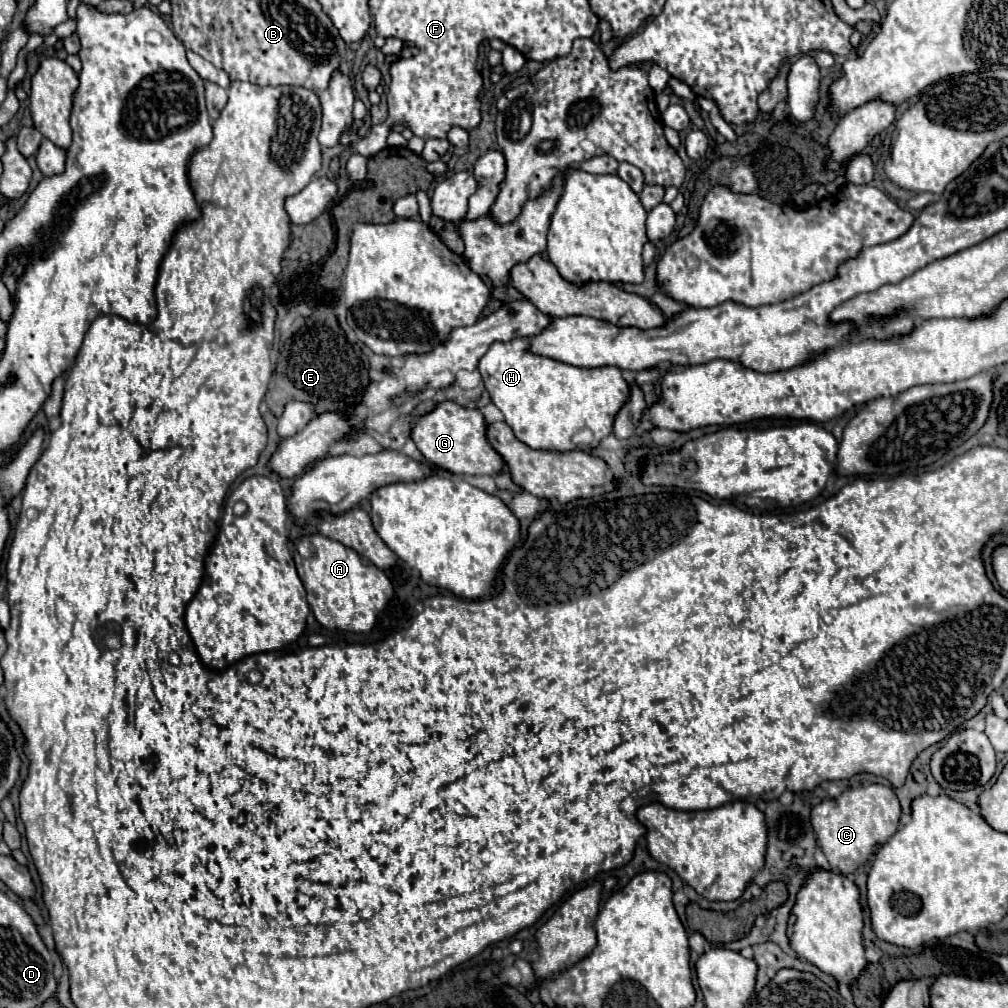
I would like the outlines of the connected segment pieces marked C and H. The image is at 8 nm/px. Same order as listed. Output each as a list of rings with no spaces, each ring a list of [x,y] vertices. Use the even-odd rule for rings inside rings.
[[[863,784],[845,790],[835,800],[827,800],[825,806],[815,806],[811,810],[811,824],[817,834],[817,844],[827,856],[829,864],[841,874],[851,874],[895,834],[899,826],[899,816],[901,806],[893,788],[883,784]]]
[[[517,338],[511,342],[495,342],[485,356],[479,360],[479,372],[491,402],[503,412],[505,422],[513,434],[531,448],[537,450],[584,450],[598,446],[599,442],[611,432],[613,418],[617,410],[629,398],[629,384],[615,366],[601,368],[579,368],[565,362],[557,362],[547,356],[529,352],[529,338]]]

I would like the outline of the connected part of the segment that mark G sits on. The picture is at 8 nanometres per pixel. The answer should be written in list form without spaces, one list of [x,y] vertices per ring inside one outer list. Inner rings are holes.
[[[443,402],[435,410],[423,414],[417,418],[417,424],[411,428],[411,440],[419,448],[425,460],[429,460],[433,466],[447,470],[451,474],[489,474],[497,476],[503,468],[501,456],[491,448],[485,436],[485,418],[479,410],[463,408],[455,402]]]

